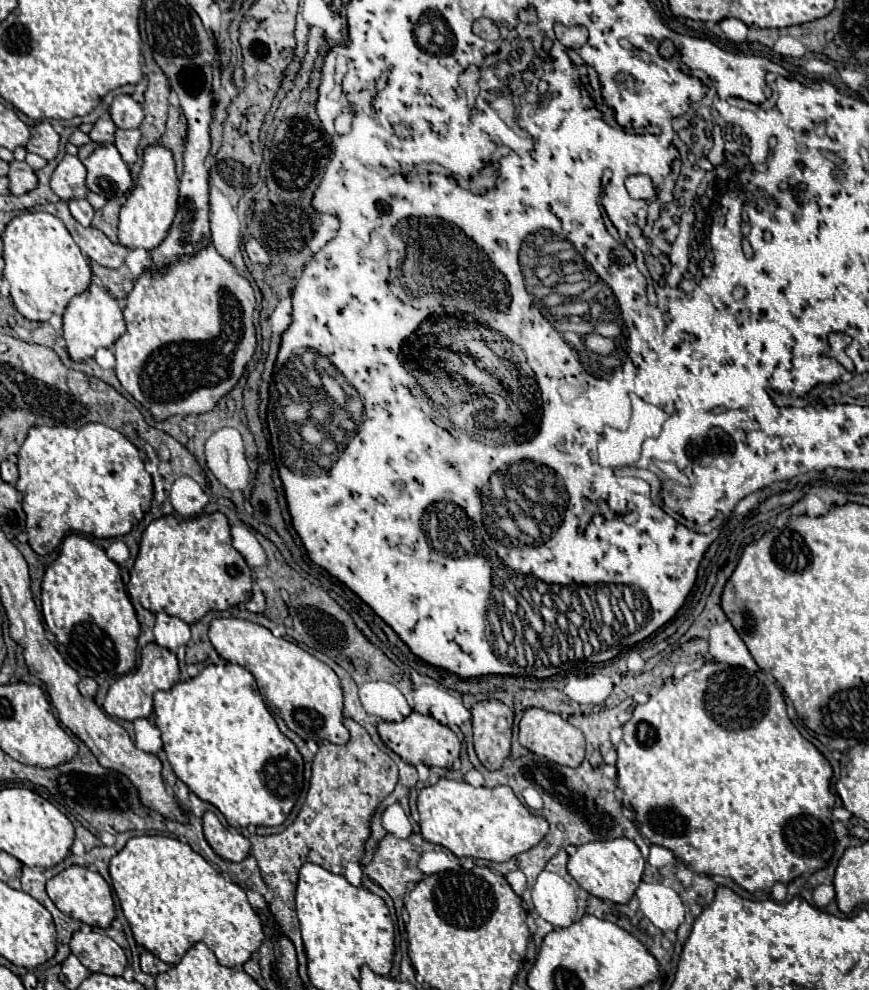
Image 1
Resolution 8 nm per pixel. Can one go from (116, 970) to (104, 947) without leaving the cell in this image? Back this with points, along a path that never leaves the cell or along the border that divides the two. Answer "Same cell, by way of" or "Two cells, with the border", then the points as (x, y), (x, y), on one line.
Same cell, by way of (108, 960)

